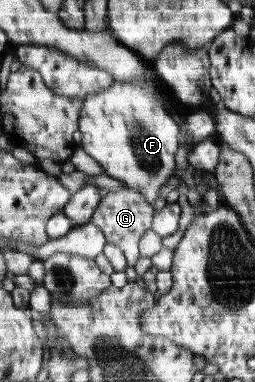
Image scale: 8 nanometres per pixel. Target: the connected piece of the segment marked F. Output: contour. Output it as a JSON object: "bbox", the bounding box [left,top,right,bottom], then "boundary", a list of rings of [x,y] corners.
{"bbox":[78,80,179,205],"boundary":[[[114,80],[103,92],[83,98],[78,125],[82,132],[80,147],[99,162],[103,172],[142,194],[152,205],[175,172],[175,152],[179,148],[177,122],[163,101],[153,80]]]}

